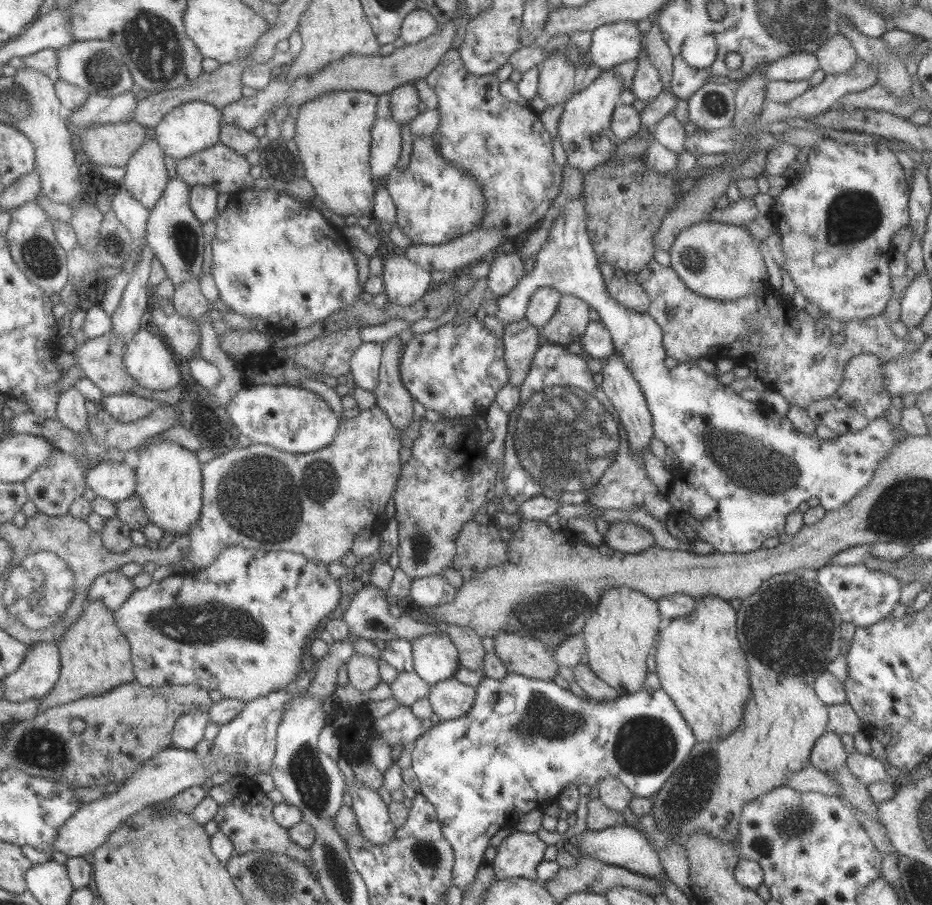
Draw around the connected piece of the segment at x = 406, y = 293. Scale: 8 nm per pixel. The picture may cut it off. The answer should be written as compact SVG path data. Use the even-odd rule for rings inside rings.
M384 253L383 273L386 294L390 303L408 306L419 301L432 284L430 273L404 254Z

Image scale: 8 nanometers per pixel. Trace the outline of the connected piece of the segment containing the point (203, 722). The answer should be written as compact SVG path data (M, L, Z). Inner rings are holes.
M198 709L185 712L176 721L176 726L174 726L171 734L172 746L183 750L195 751L195 746L204 737L208 723L209 713L207 712Z

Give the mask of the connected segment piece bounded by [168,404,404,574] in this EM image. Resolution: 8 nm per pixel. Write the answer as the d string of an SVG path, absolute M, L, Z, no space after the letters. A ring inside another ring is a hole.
M376 404L370 409L362 409L360 414L353 418L342 419L337 430L337 435L334 440L319 451L307 452L306 454L296 454L278 450L267 444L252 443L248 447L234 446L234 450L228 450L224 454L220 454L212 458L207 463L202 463L202 482L203 482L203 507L200 515L200 520L193 525L189 530L188 535L191 540L189 552L185 552L183 561L175 564L173 568L168 568L172 574L176 574L181 570L191 570L193 572L200 569L208 568L217 556L220 556L221 550L229 546L241 545L244 548L258 549L262 551L290 551L298 554L303 554L308 560L323 562L328 565L334 560L340 560L351 552L351 548L357 534L360 534L367 528L372 528L376 524L376 520L384 514L386 504L395 490L400 473L400 448L404 445L403 435L391 423L388 415Z

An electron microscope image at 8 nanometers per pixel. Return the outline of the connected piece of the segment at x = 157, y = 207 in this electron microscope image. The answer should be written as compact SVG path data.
M180 177L169 179L162 197L151 208L147 220L146 240L175 287L203 274L202 265L207 241L202 232L203 222L196 218L190 208L190 190L191 186L186 185Z

